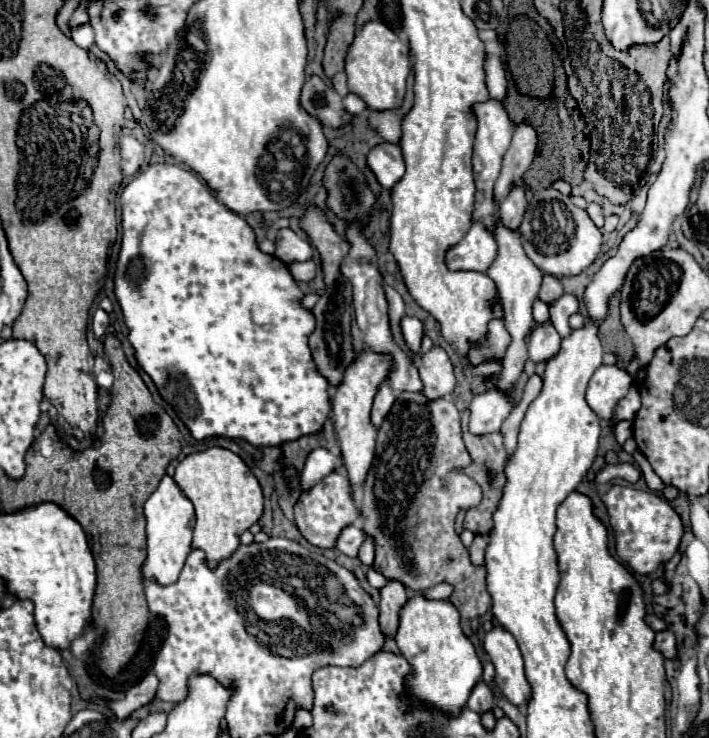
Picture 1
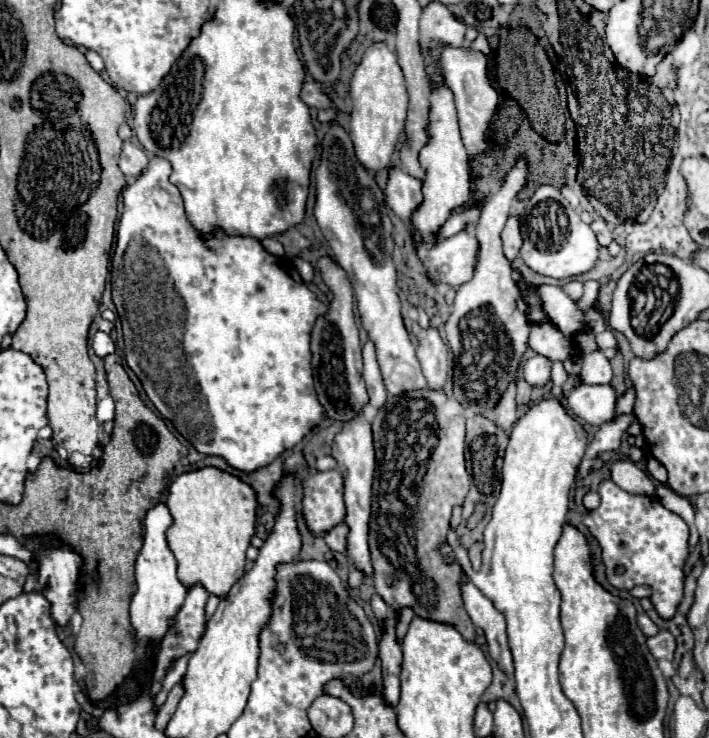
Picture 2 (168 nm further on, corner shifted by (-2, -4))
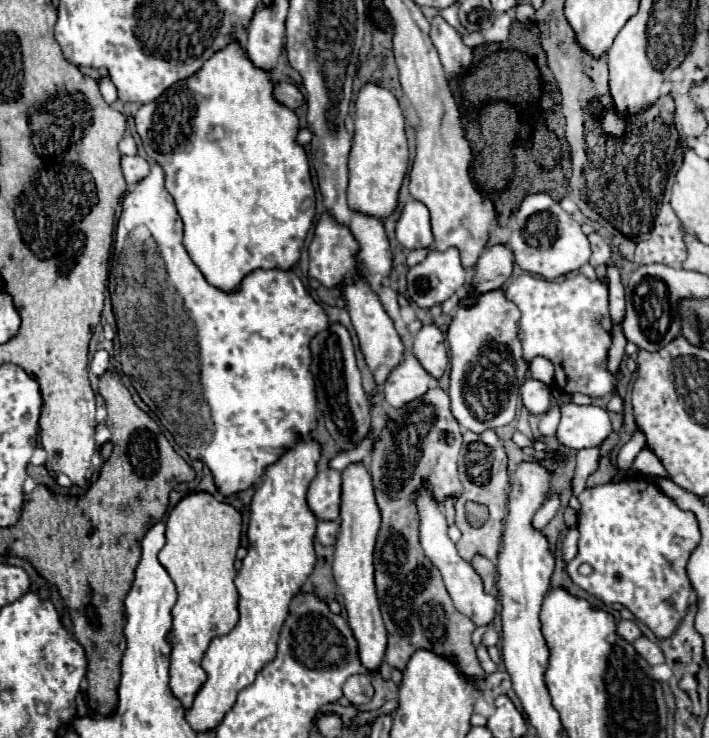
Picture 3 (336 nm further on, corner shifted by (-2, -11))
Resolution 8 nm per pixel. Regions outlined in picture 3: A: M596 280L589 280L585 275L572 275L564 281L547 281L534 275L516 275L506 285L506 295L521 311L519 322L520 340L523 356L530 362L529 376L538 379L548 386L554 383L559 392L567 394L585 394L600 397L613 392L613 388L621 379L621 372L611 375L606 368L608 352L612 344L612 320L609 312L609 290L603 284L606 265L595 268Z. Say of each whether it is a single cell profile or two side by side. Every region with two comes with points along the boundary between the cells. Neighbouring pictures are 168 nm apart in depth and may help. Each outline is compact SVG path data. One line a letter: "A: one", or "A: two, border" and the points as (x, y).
A: two, border (531, 362), (538, 354), (546, 357), (553, 366), (553, 380), (555, 382)

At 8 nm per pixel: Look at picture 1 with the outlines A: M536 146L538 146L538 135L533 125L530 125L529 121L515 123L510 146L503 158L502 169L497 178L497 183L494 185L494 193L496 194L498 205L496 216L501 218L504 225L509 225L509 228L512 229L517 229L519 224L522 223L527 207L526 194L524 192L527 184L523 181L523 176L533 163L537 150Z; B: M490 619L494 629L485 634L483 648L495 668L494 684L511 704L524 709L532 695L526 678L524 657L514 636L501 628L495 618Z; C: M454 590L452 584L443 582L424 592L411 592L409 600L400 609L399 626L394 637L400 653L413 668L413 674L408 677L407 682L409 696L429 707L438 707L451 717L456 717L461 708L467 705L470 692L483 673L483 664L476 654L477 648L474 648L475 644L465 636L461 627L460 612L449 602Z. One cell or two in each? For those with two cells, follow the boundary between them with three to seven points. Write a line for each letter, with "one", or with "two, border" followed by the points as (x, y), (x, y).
A: two, border (522, 181), (519, 181), (509, 191), (499, 205)
B: one
C: two, border (423, 592), (423, 595), (429, 599), (448, 599)

